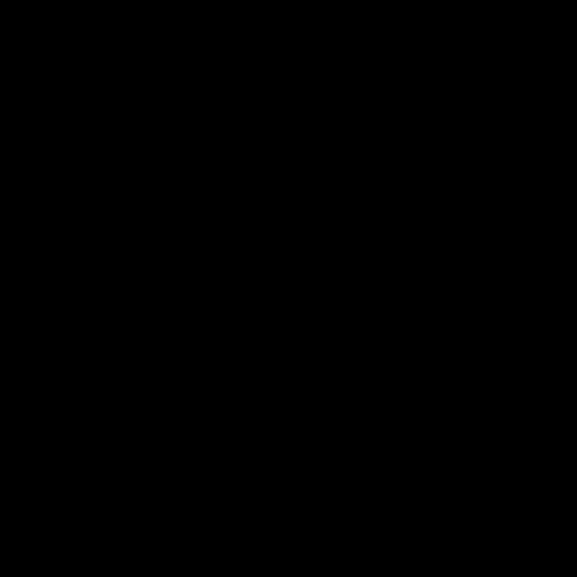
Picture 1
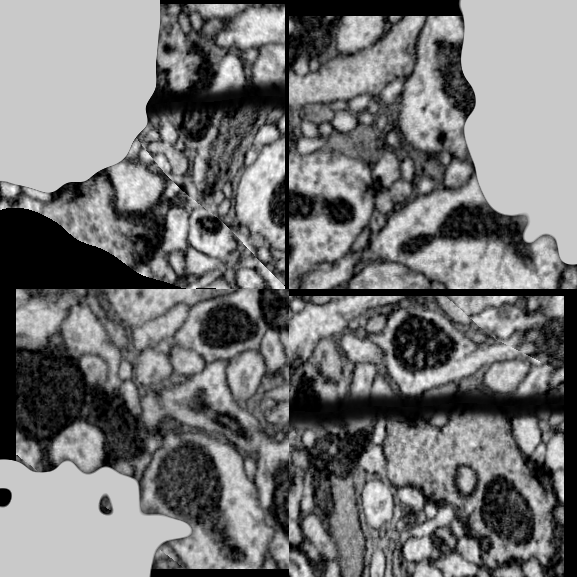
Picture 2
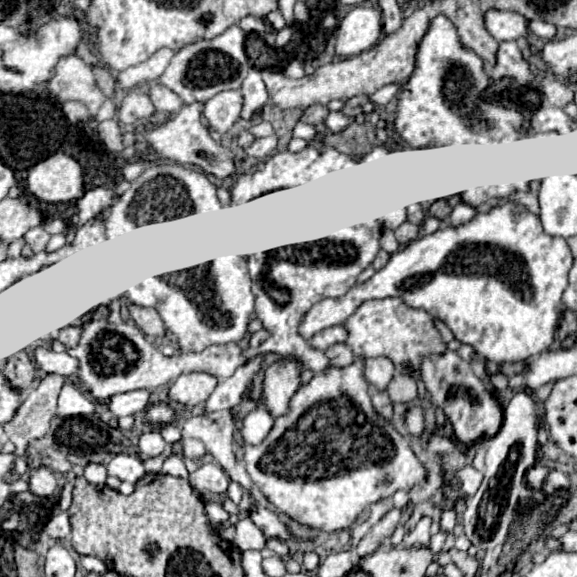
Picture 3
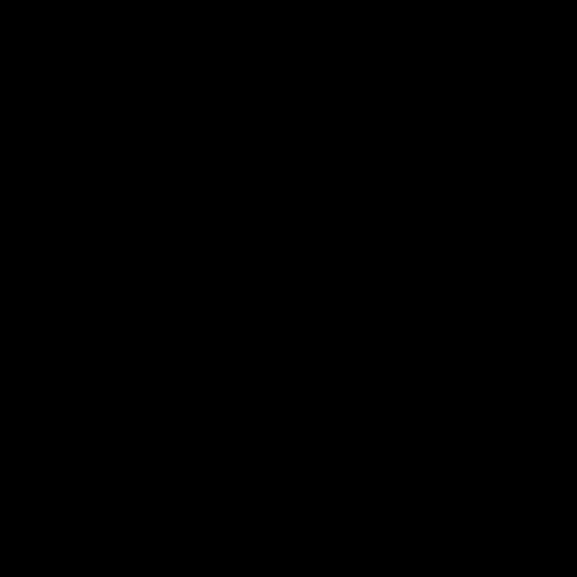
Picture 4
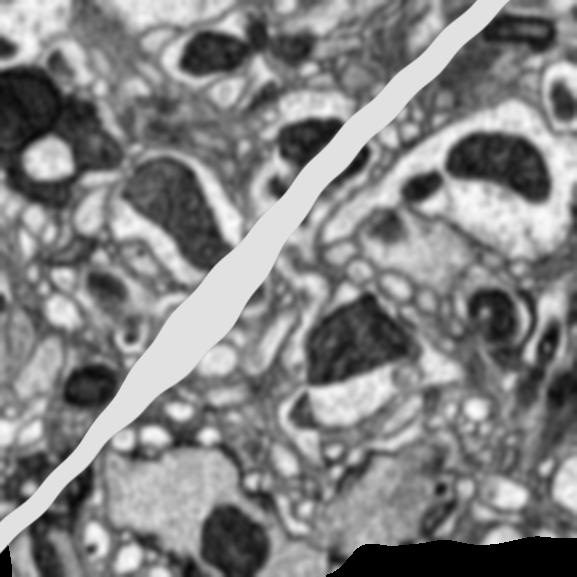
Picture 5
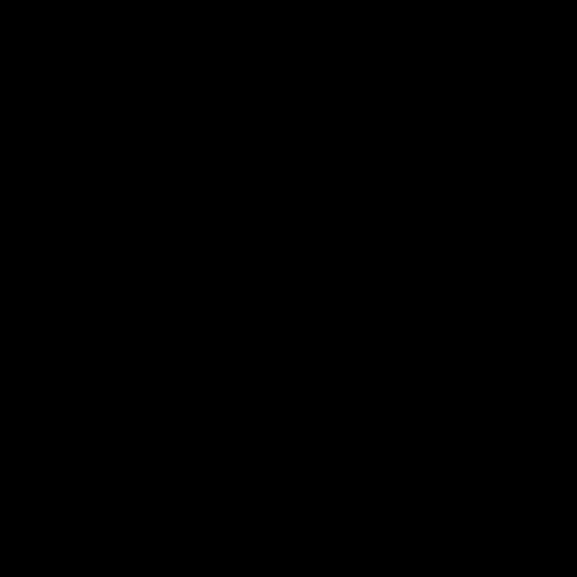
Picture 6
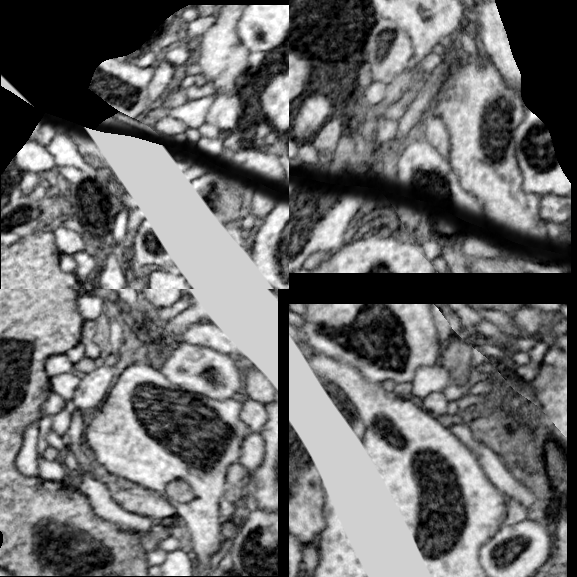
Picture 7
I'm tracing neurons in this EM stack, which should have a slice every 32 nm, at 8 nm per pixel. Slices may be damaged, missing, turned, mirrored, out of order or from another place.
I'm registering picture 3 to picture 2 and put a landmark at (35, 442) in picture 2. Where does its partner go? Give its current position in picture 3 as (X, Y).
(11, 171)

